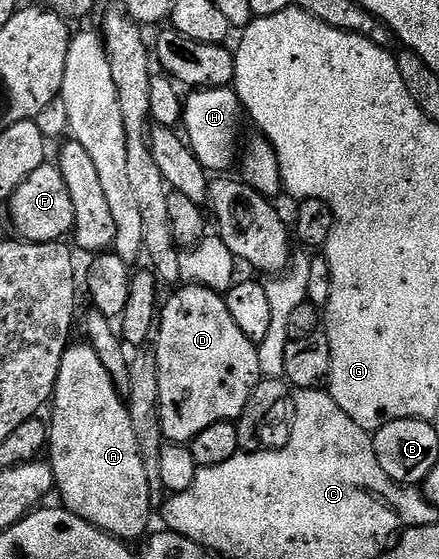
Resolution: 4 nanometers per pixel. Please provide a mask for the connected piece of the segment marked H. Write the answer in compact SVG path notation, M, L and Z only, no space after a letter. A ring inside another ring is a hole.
M234 87L201 88L190 93L187 105L183 108L183 128L193 154L201 162L201 166L211 174L223 174L231 163L237 160L239 140L239 116L241 105L239 95ZM235 143L236 148L235 148ZM235 160L235 161L234 161Z

